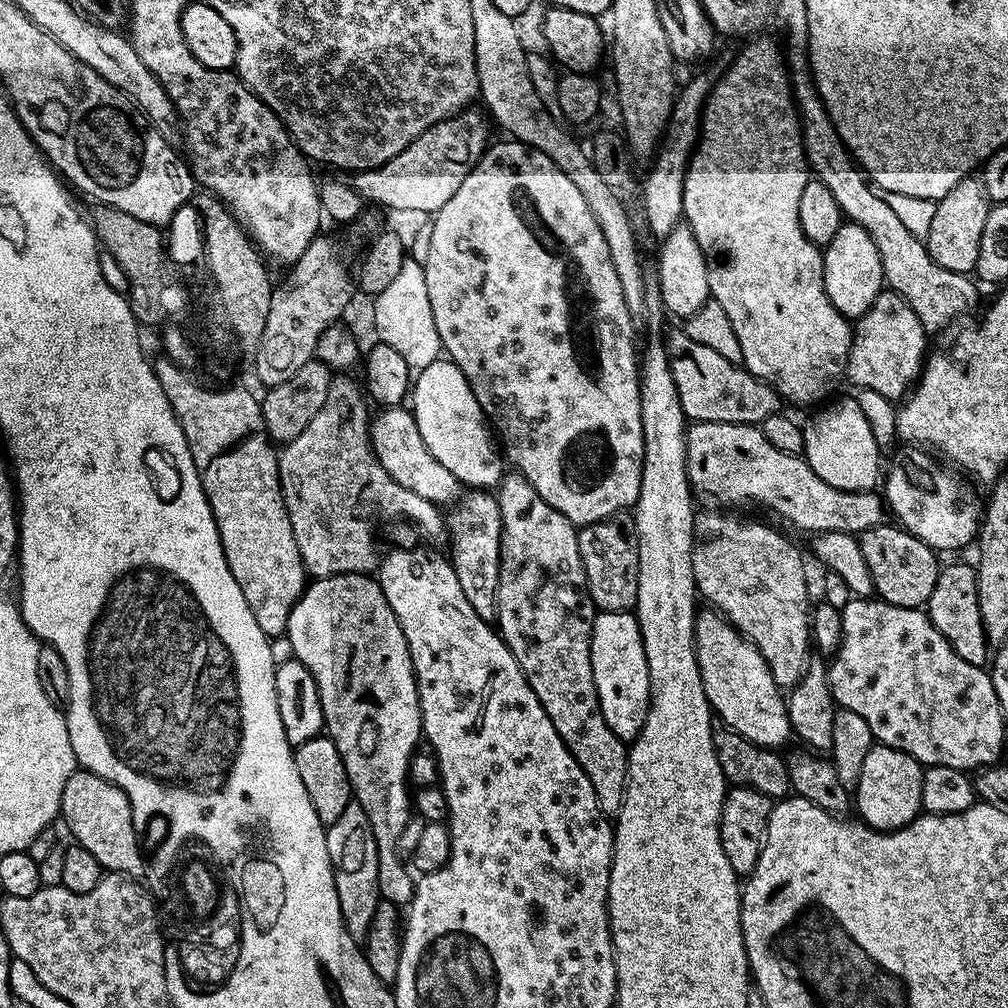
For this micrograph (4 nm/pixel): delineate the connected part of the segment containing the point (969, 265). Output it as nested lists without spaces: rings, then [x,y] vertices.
[[[969,174],[950,190],[940,200],[936,201],[934,218],[930,221],[930,230],[926,237],[928,253],[938,266],[946,270],[963,272],[965,274],[975,273],[978,262],[978,246],[982,243],[982,230],[986,227],[986,218],[990,201],[984,189],[983,179]]]

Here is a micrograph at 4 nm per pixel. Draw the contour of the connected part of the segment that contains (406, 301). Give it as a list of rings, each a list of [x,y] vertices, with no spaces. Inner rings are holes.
[[[411,256],[405,257],[397,277],[373,299],[372,304],[376,338],[379,343],[393,347],[405,359],[406,366],[415,380],[422,370],[426,370],[427,366],[442,354],[441,339],[438,338],[438,330],[434,326],[433,311],[427,293],[423,263]]]

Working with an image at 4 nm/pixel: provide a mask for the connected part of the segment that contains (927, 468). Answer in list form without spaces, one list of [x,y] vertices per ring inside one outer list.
[[[904,446],[901,449],[893,458],[892,465],[887,466],[882,480],[882,499],[891,519],[940,554],[964,548],[970,542],[972,544],[980,531],[982,500],[980,502],[966,485],[960,484],[955,471],[947,472],[935,455],[919,446]]]

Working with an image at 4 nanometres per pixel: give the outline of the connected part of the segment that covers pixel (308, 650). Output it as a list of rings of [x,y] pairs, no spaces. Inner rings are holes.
[[[346,574],[345,576],[326,576],[316,578],[305,587],[304,593],[300,596],[300,601],[294,606],[290,614],[290,622],[286,633],[286,641],[292,647],[291,655],[314,674],[314,682],[318,686],[318,694],[322,698],[322,714],[324,715],[324,727],[326,734],[338,746],[338,754],[342,754],[342,762],[346,766],[346,774],[350,778],[350,786],[355,803],[362,806],[366,818],[370,822],[370,830],[374,834],[374,842],[378,850],[378,890],[380,899],[388,900],[397,906],[407,906],[412,902],[414,891],[414,876],[408,873],[408,868],[403,864],[402,853],[398,848],[398,838],[402,838],[402,830],[406,822],[414,814],[414,800],[410,795],[410,781],[408,775],[408,765],[412,760],[412,755],[417,751],[416,743],[421,743],[422,729],[420,726],[420,699],[418,698],[418,686],[416,685],[416,675],[414,666],[410,658],[410,646],[406,646],[406,634],[402,634],[402,626],[398,626],[398,618],[394,618],[394,610],[390,610],[390,602],[382,594],[379,583],[371,575]]]

